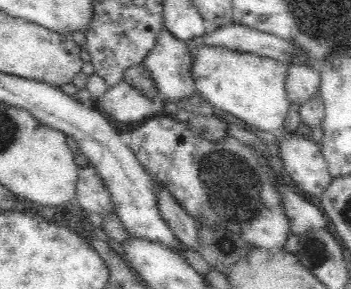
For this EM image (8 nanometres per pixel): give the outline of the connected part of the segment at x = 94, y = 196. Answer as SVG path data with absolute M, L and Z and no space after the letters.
M94 167L80 168L75 193L75 204L81 206L85 213L96 213L102 219L116 216L112 197L109 195L102 177Z

